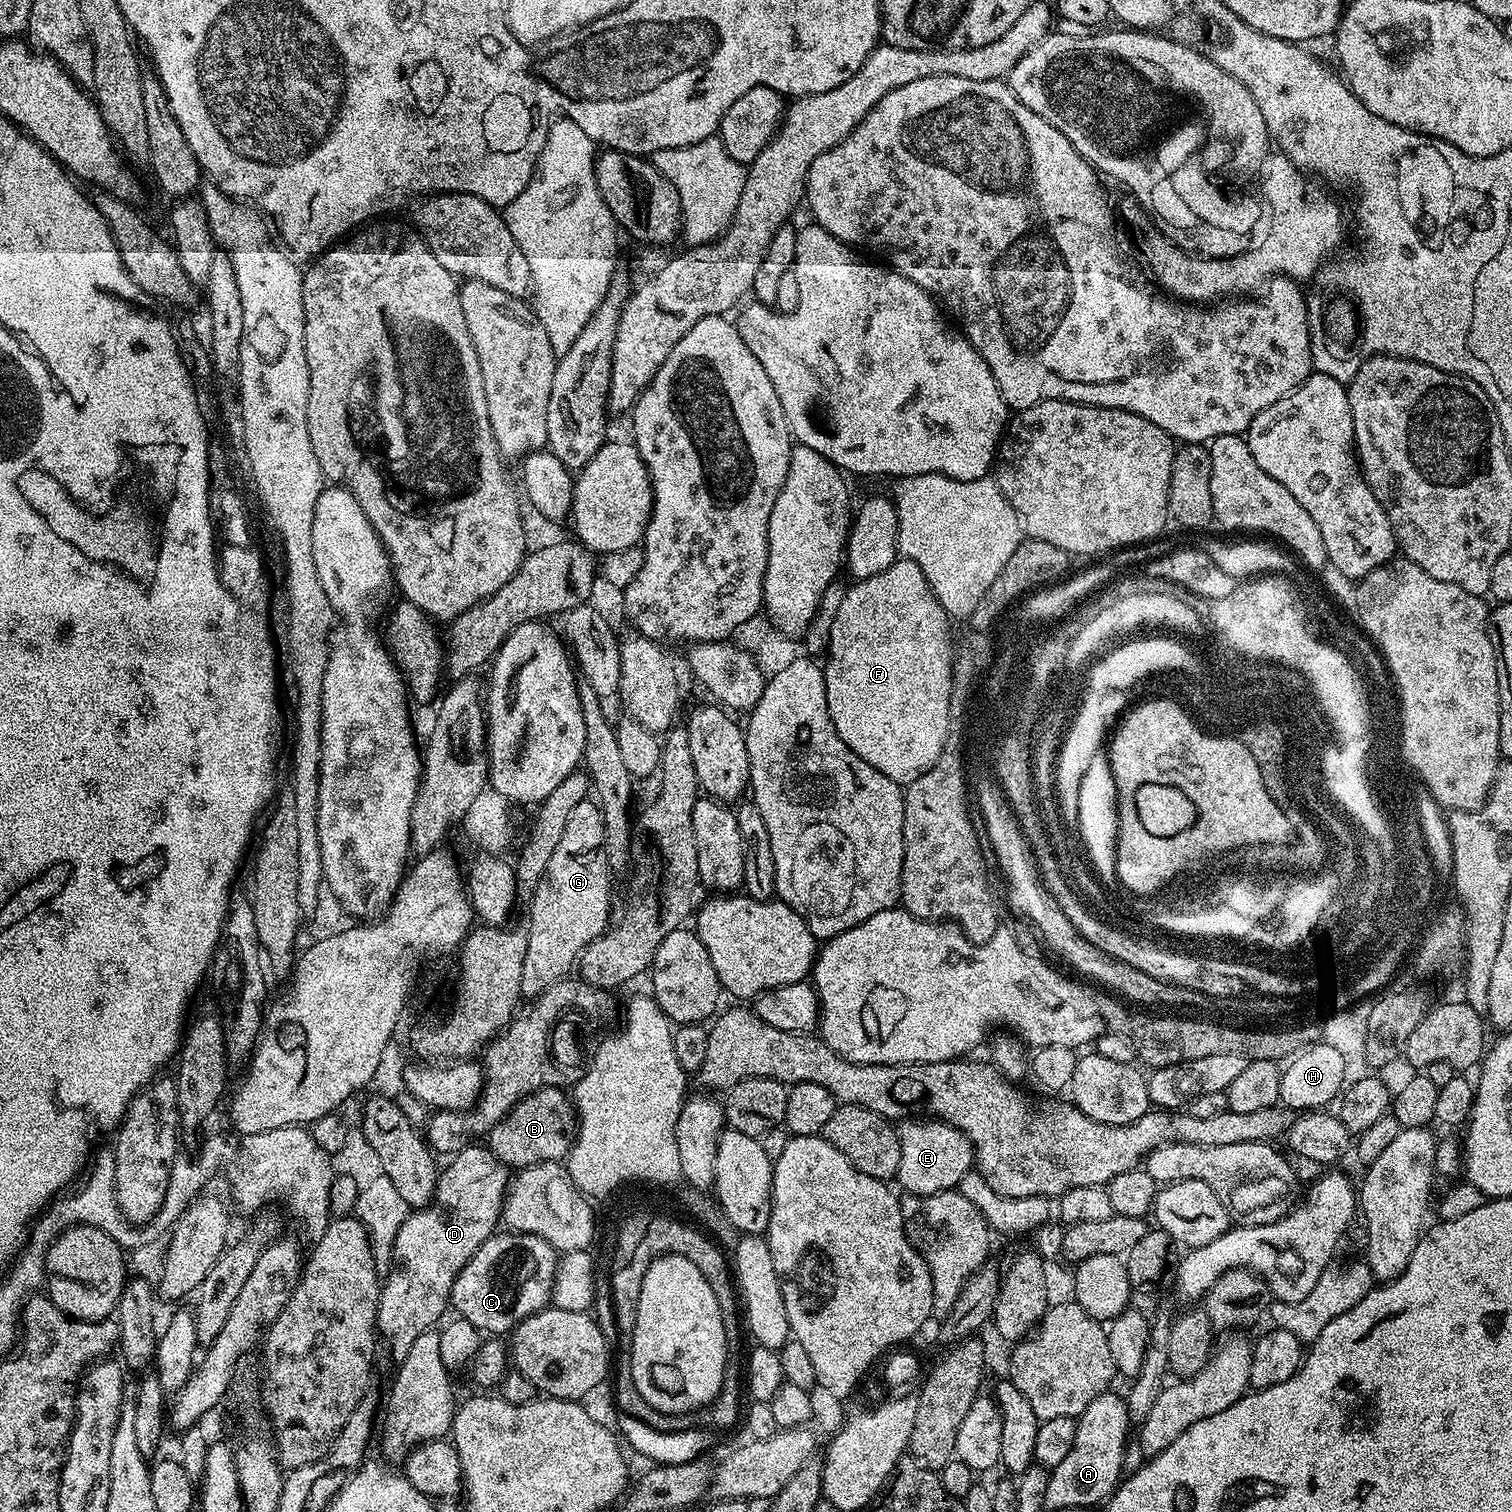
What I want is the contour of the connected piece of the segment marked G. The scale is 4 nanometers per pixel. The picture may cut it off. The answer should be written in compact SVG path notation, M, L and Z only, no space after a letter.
M589 798L578 802L574 810L566 818L566 831L558 846L554 846L554 854L550 854L550 862L546 862L546 870L532 891L528 908L528 941L526 942L526 962L522 962L521 997L535 998L544 989L565 979L568 972L577 967L580 953L594 938L603 936L610 924L608 911L612 908L612 884L608 881L608 859L610 853L604 846L604 819L600 813L599 803Z

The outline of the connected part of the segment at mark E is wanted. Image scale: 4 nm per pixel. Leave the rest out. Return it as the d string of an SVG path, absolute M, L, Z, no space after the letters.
M908 1118L899 1125L900 1149L902 1158L898 1158L898 1170L894 1177L895 1183L900 1183L905 1193L913 1196L929 1196L939 1192L951 1192L961 1182L965 1174L973 1171L974 1153L968 1136L954 1125L935 1118Z

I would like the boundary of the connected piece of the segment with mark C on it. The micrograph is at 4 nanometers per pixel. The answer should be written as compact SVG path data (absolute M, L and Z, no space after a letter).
M511 1230L505 1231L503 1233L505 1236L500 1236L501 1234L494 1234L486 1242L482 1242L482 1246L476 1251L470 1258L470 1262L466 1262L466 1266L458 1274L458 1278L454 1282L452 1287L452 1298L450 1301L451 1307L456 1308L455 1315L461 1320L470 1322L479 1328L481 1333L484 1334L508 1334L511 1333L512 1329L516 1325L521 1324L526 1318L530 1318L536 1312L541 1312L543 1308L549 1307L552 1298L552 1277L556 1275L556 1266L558 1263L558 1253L555 1248L553 1248L550 1242L546 1242L542 1238L538 1238L532 1234L526 1234L525 1232L513 1232Z

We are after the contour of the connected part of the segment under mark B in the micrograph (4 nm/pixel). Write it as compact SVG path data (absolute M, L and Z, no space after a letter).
M543 1088L522 1098L494 1126L486 1137L486 1147L507 1164L509 1169L519 1170L530 1164L560 1162L572 1151L572 1142L576 1139L576 1110L571 1099L566 1097L563 1088Z

